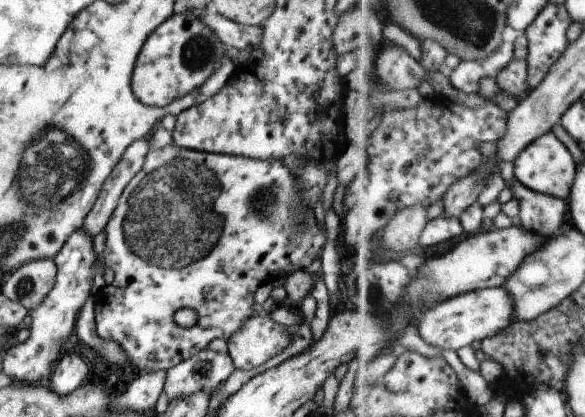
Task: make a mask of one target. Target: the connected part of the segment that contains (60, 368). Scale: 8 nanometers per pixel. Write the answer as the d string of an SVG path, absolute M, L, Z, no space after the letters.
M65 353L60 356L58 365L52 374L52 380L47 384L51 390L67 398L74 390L77 390L88 376L88 366L76 354Z

